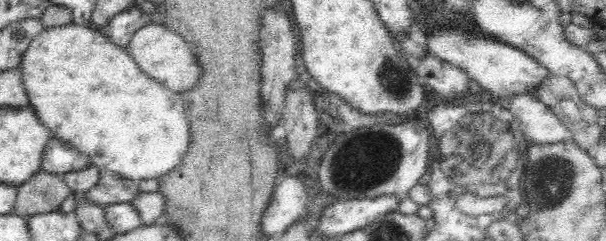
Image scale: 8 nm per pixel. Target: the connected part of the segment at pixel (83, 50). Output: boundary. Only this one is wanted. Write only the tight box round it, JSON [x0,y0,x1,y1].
[19,22,189,182]

